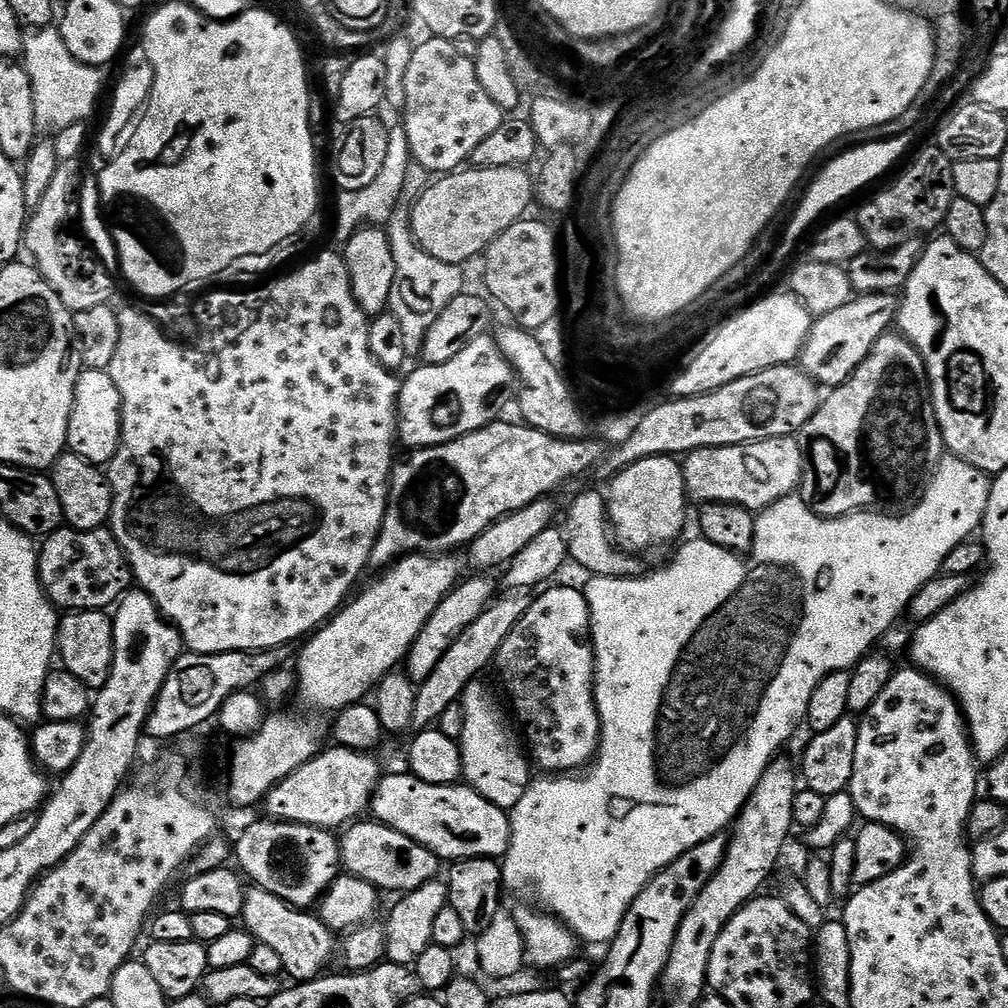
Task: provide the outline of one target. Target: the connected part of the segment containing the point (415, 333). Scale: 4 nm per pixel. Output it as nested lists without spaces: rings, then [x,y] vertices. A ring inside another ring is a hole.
[[[413,162],[406,174],[403,202],[396,207],[395,214],[386,225],[390,238],[390,250],[394,250],[394,290],[390,290],[388,307],[394,318],[402,325],[402,338],[406,342],[406,350],[410,354],[419,353],[422,342],[426,338],[426,330],[434,326],[438,314],[454,302],[461,292],[465,291],[465,269],[458,264],[447,264],[434,258],[426,249],[416,242],[416,235],[412,232],[412,211],[409,206],[423,195],[430,183],[430,174],[424,167]]]

